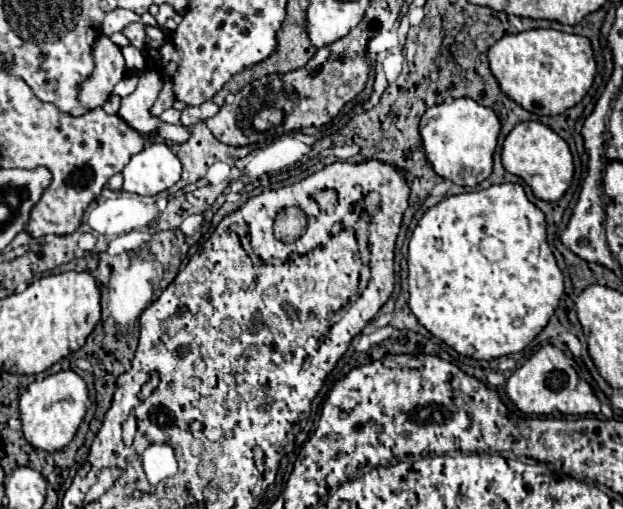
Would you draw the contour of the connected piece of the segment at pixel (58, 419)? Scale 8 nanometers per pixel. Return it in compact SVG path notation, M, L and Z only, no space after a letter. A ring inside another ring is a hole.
M60 371L48 375L42 381L30 383L30 387L26 387L26 391L20 395L20 419L26 441L36 449L44 449L50 453L66 447L74 439L86 415L88 409L86 405L88 405L86 383L74 371Z

